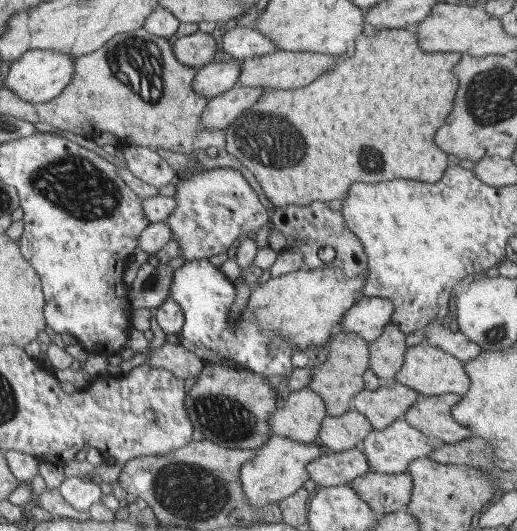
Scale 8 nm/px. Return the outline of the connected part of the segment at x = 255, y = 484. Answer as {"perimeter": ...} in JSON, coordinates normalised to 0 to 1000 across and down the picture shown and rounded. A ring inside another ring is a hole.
{"perimeter":[[[526,819],[493,849],[491,864],[478,868],[466,881],[466,908],[489,957],[534,951],[542,942],[565,934],[602,900],[598,872],[627,859],[627,842],[615,842],[615,834],[594,836],[540,819]]]}

